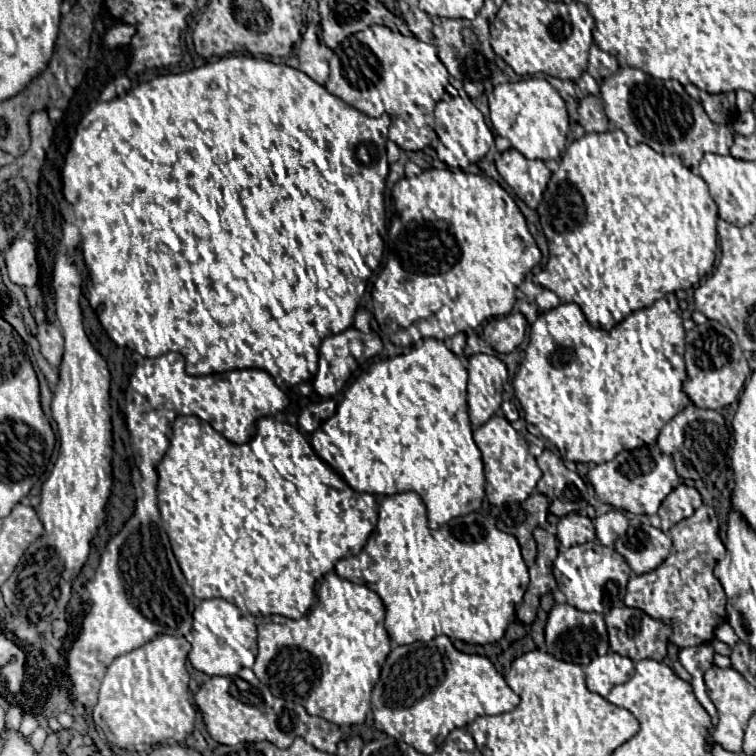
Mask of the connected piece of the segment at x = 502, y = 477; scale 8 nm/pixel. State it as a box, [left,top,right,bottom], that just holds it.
[474,415,542,505]

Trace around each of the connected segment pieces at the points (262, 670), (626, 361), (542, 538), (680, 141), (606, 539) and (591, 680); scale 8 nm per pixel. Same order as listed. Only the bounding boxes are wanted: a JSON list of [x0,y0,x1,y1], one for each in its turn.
[[252,571,390,725],[514,293,690,463],[533,528,559,561],[600,67,734,171],[594,509,628,547],[586,651,634,697]]

